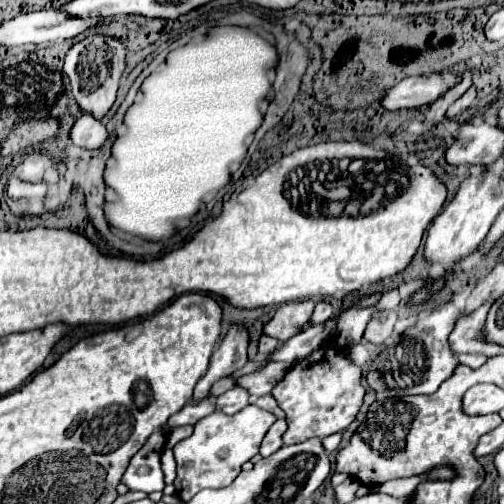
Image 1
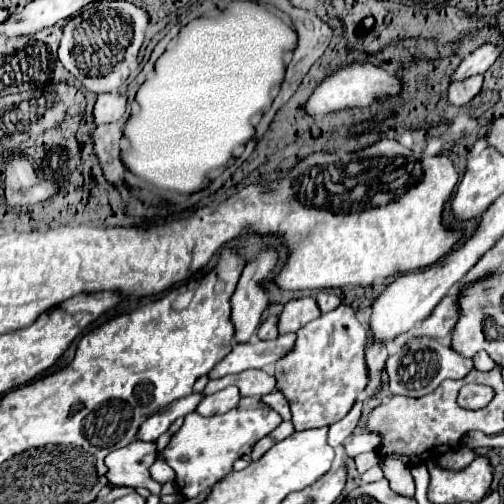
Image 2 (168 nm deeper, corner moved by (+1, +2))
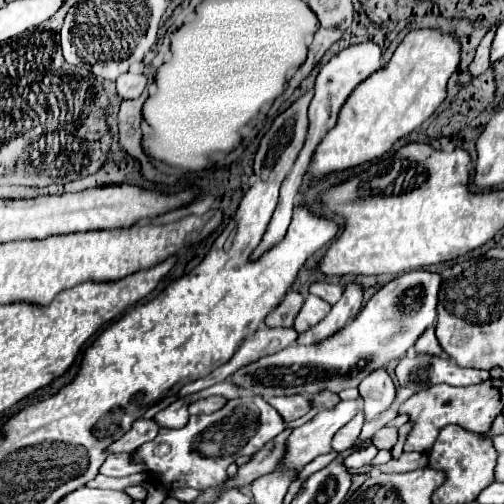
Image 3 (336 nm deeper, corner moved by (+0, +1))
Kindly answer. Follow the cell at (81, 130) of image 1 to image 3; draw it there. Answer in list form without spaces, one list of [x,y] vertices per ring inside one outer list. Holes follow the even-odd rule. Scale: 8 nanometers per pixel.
[[[122,73],[116,79],[116,91],[122,99],[136,99],[146,87],[144,73]]]

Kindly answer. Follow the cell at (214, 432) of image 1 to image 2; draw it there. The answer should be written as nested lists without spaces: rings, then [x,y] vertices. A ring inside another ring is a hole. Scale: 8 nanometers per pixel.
[[[241,398],[241,402],[227,414],[205,418],[197,412],[185,416],[185,424],[171,438],[169,446],[161,452],[167,464],[175,470],[175,484],[185,498],[195,498],[219,478],[233,470],[233,462],[249,454],[253,446],[281,424],[281,416],[265,406],[259,398]]]

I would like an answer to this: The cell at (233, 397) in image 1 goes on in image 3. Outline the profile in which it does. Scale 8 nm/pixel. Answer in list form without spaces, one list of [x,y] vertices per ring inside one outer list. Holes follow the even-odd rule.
[[[208,397],[208,399],[198,399],[194,403],[188,405],[188,413],[190,415],[202,415],[202,413],[212,413],[218,411],[218,407],[222,407],[226,403],[224,397]]]

